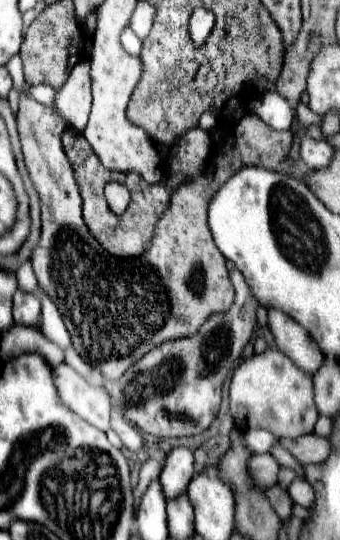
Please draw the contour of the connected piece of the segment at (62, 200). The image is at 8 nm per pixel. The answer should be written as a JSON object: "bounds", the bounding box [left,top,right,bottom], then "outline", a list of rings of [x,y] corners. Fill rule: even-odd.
{"bounds":[32,116,292,380],"outline":[[[246,116],[242,122],[234,126],[234,130],[220,142],[220,148],[212,148],[208,158],[208,168],[204,174],[184,182],[170,194],[170,206],[162,214],[156,224],[152,246],[138,258],[114,258],[106,250],[102,250],[100,242],[88,232],[82,208],[78,208],[78,192],[70,192],[70,184],[64,184],[64,170],[60,166],[60,180],[46,180],[46,196],[44,188],[38,186],[40,198],[40,242],[34,248],[32,264],[38,278],[40,288],[52,298],[58,306],[66,328],[72,336],[72,346],[82,356],[84,362],[94,366],[104,378],[118,380],[132,364],[136,364],[146,352],[154,346],[192,336],[210,314],[226,312],[234,302],[234,288],[228,278],[226,258],[218,252],[208,224],[206,224],[206,202],[218,192],[218,188],[240,168],[244,166],[264,166],[268,170],[280,170],[286,160],[292,144],[292,132],[274,132],[264,128],[260,120]]]}

